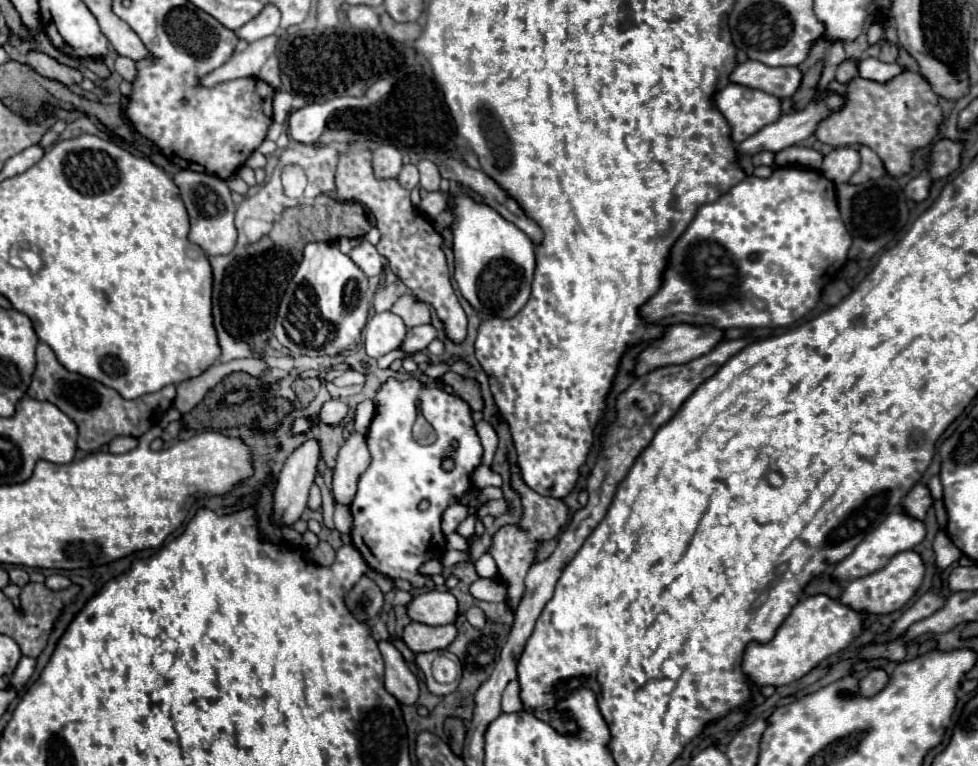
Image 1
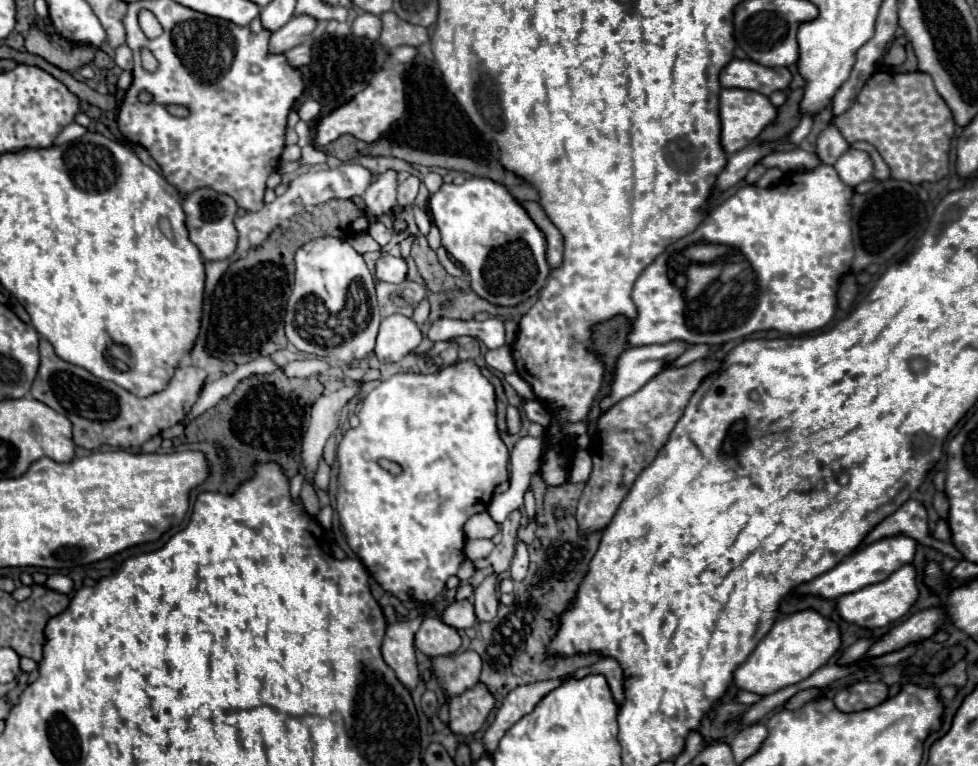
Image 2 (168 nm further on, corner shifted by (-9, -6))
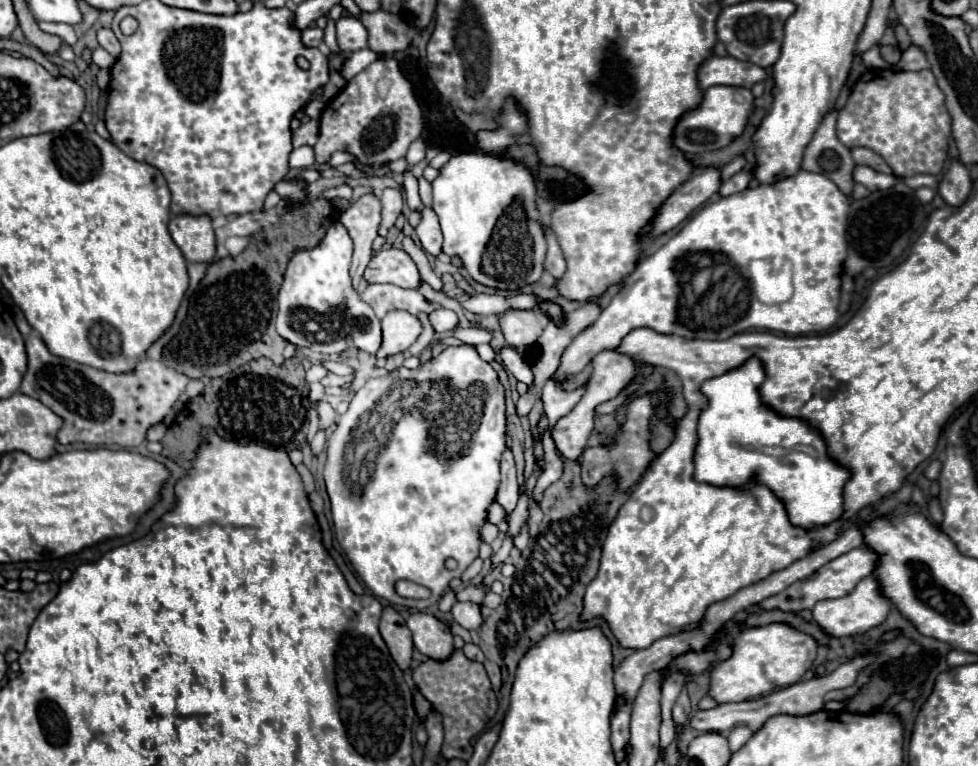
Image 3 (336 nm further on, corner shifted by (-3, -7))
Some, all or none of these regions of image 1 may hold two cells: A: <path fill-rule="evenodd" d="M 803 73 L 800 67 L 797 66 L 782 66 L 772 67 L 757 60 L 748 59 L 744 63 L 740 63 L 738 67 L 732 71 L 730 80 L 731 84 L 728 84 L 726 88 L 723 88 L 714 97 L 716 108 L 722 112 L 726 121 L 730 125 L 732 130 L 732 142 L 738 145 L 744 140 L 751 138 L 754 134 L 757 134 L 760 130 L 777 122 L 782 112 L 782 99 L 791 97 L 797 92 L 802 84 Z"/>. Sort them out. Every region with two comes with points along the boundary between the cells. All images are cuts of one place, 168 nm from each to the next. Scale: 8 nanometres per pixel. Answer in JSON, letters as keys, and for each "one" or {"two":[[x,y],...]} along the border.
{"A":{"two":[[731,83],[740,83],[748,87],[761,89],[781,99]]}}

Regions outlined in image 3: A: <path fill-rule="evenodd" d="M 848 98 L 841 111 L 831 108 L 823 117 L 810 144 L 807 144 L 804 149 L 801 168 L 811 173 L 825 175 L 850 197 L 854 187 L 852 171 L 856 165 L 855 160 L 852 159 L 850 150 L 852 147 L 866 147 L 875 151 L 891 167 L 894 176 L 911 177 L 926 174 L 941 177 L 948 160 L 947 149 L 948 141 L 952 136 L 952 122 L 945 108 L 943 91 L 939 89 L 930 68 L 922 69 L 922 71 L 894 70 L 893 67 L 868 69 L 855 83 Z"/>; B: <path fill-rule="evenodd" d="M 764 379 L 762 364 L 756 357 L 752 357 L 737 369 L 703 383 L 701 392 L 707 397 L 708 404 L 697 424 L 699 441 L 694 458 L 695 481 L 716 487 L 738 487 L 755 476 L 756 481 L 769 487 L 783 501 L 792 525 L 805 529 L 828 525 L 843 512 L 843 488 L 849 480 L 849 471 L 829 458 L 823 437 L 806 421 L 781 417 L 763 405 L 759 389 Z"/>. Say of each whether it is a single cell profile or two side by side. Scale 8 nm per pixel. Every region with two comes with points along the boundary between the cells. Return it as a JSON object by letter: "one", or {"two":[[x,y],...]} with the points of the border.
{"A":{"two":[[839,111],[835,123],[836,136],[849,148]]},"B":"one"}

